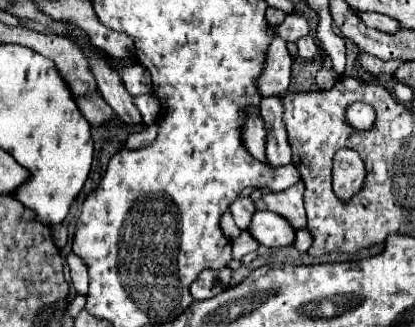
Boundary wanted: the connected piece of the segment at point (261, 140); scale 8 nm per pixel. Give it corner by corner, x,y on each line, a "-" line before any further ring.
253,117
253,119
249,119
247,123
245,123
245,127
241,129
241,141
247,145
247,151
253,155
253,157
257,157
261,163
267,163
267,159
265,159
265,123
259,119
259,117

